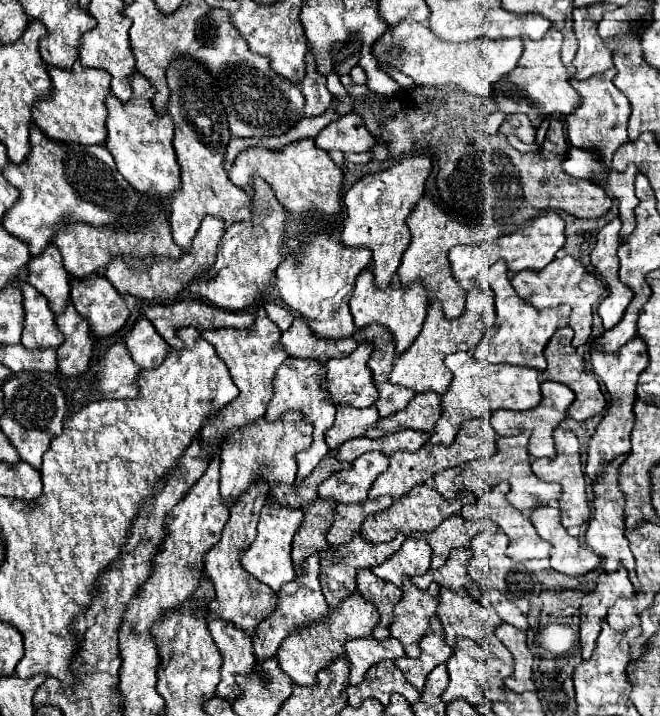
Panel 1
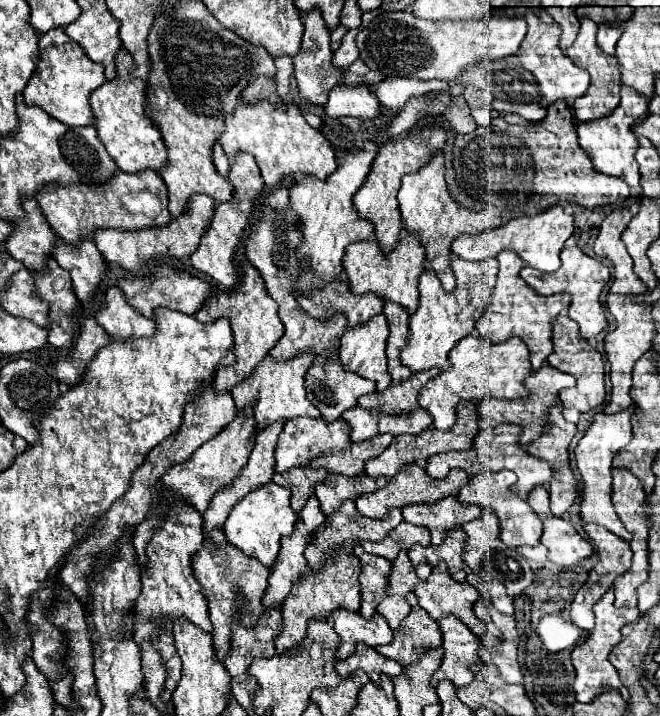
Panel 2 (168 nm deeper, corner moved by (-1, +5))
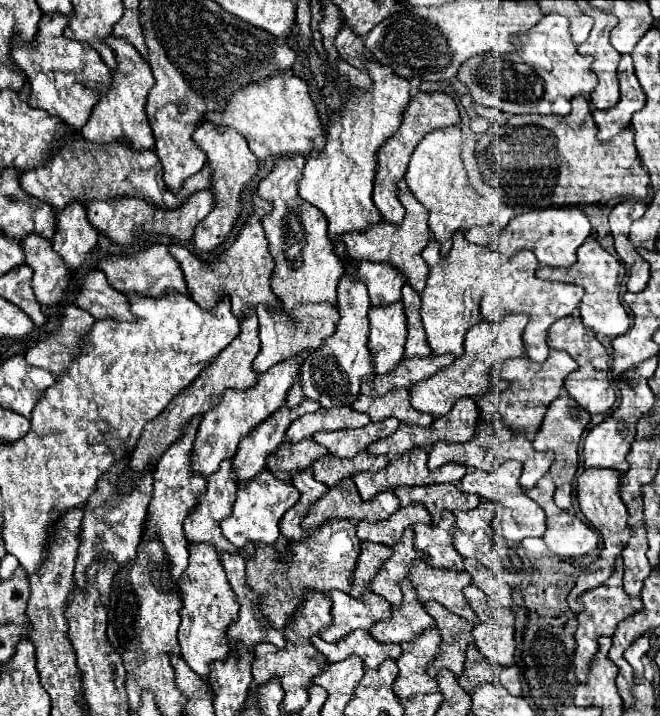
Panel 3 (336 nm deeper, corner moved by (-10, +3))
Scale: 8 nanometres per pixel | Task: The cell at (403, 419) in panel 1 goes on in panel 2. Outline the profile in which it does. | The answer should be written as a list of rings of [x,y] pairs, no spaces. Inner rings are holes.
[[[439,368],[417,372],[409,380],[389,386],[385,392],[361,396],[359,406],[367,408],[367,410],[377,410],[383,414],[409,414],[419,408],[417,398],[419,398],[421,388],[439,374],[441,374]]]

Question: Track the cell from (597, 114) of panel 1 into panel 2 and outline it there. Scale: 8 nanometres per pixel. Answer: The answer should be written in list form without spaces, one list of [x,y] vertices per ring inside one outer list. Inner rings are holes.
[[[583,18],[581,20],[581,30],[579,30],[579,36],[577,36],[575,44],[565,52],[573,60],[575,66],[583,66],[583,70],[587,70],[591,74],[591,86],[589,86],[587,94],[573,102],[573,112],[575,112],[577,122],[597,120],[601,116],[607,116],[611,110],[615,110],[619,106],[621,74],[619,74],[619,68],[617,68],[617,58],[607,56],[605,52],[601,52],[597,42],[595,42],[595,36],[597,36],[597,24],[593,20]]]

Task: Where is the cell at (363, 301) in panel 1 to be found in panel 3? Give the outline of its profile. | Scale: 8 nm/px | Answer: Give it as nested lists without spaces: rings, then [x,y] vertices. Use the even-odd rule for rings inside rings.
[[[402,186],[402,190],[398,190],[398,198],[400,198],[402,206],[406,208],[402,224],[396,226],[386,220],[380,220],[378,226],[374,224],[374,228],[368,228],[366,232],[346,232],[346,236],[342,236],[342,242],[346,244],[346,252],[350,258],[372,260],[372,262],[390,262],[392,266],[396,266],[398,270],[402,270],[406,274],[408,284],[416,292],[422,292],[426,278],[428,278],[428,266],[424,264],[424,258],[422,258],[422,250],[426,248],[426,244],[430,240],[428,212],[426,212],[426,208],[422,208],[422,204],[418,204],[418,200],[412,196],[412,192],[404,186]]]

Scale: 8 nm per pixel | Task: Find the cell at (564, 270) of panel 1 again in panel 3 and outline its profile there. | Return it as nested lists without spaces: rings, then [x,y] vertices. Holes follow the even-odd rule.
[[[586,240],[578,250],[578,260],[570,268],[550,268],[540,266],[536,270],[536,276],[542,280],[560,280],[568,284],[578,284],[584,288],[584,298],[580,302],[580,318],[586,328],[592,328],[596,334],[604,336],[620,336],[626,334],[630,328],[628,314],[620,302],[620,288],[622,288],[626,269],[616,256],[612,256],[608,250],[604,250],[596,240]]]

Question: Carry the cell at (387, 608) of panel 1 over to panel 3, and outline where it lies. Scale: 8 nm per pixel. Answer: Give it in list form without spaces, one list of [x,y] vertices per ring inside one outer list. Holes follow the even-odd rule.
[[[370,542],[360,544],[360,558],[358,568],[354,568],[354,588],[350,588],[350,596],[356,598],[368,588],[368,582],[382,568],[382,562],[390,558],[390,552],[392,548],[384,544],[370,544]]]

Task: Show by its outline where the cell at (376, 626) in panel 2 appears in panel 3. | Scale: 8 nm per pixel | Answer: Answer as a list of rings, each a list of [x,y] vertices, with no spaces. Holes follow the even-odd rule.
[[[370,590],[360,598],[352,598],[344,592],[330,592],[330,598],[332,624],[328,628],[322,628],[320,632],[320,638],[326,642],[338,642],[356,628],[370,630],[376,622],[390,616],[390,604]]]

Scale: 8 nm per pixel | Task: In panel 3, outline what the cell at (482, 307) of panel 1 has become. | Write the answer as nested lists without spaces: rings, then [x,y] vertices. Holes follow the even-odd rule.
[[[462,230],[454,236],[454,246],[446,256],[440,254],[440,244],[436,240],[430,240],[422,256],[430,266],[428,282],[422,292],[422,324],[428,346],[432,348],[432,354],[452,352],[458,358],[464,352],[462,342],[466,330],[480,320],[480,298],[496,280],[502,258],[498,252],[466,242]]]

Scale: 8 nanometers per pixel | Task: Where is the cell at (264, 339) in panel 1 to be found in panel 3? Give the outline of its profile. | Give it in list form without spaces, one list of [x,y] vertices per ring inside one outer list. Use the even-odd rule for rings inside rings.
[[[250,214],[246,218],[236,240],[228,248],[224,248],[220,252],[220,256],[216,256],[216,258],[198,258],[196,254],[192,254],[188,248],[184,248],[180,244],[170,244],[168,250],[178,260],[180,268],[184,272],[186,284],[188,284],[188,292],[190,292],[192,300],[200,304],[200,308],[204,308],[204,310],[212,308],[222,294],[230,296],[236,318],[248,316],[250,308],[256,308],[260,302],[268,304],[272,310],[280,308],[280,300],[272,292],[272,286],[270,286],[274,258],[270,256],[268,240],[264,236],[262,222],[256,214]]]

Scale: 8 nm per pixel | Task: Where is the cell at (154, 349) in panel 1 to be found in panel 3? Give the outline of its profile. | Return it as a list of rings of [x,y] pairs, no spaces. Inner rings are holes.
[[[90,270],[84,276],[80,290],[74,294],[74,304],[90,312],[96,320],[134,320],[134,316],[128,312],[126,298],[108,284],[102,270]]]

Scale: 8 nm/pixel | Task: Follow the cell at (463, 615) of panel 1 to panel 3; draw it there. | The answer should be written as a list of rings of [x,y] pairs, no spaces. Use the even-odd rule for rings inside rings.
[[[414,560],[410,566],[408,578],[416,590],[416,596],[420,602],[436,600],[444,608],[448,608],[452,614],[458,614],[466,618],[472,624],[478,624],[478,616],[466,602],[462,590],[470,584],[468,572],[454,572],[444,568],[432,568],[426,562]]]

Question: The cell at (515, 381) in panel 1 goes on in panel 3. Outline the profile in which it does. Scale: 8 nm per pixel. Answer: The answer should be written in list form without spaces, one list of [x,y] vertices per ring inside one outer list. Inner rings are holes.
[[[510,314],[510,316],[504,316],[500,322],[480,320],[478,324],[468,328],[466,338],[464,338],[464,354],[456,358],[454,364],[438,370],[428,380],[416,382],[410,388],[410,404],[420,412],[428,412],[434,418],[438,418],[438,416],[448,414],[458,398],[462,396],[476,398],[478,394],[484,394],[488,388],[494,386],[490,380],[490,370],[494,368],[496,362],[526,354],[524,344],[522,344],[522,330],[526,322],[528,322],[526,314]]]

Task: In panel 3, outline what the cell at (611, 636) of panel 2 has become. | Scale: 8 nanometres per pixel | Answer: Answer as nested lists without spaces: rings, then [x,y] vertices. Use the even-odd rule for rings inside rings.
[[[618,556],[616,564],[614,564],[614,570],[612,576],[606,580],[606,584],[602,584],[600,588],[594,588],[590,592],[584,592],[582,596],[578,596],[578,600],[584,604],[584,610],[580,614],[576,614],[578,618],[578,628],[576,628],[576,656],[574,656],[574,668],[576,668],[576,678],[580,682],[586,682],[588,678],[588,668],[590,668],[590,662],[594,658],[594,654],[598,652],[598,638],[600,636],[612,636],[614,630],[616,630],[616,624],[620,620],[624,620],[626,616],[642,610],[642,600],[638,596],[628,596],[622,588],[622,558]]]

